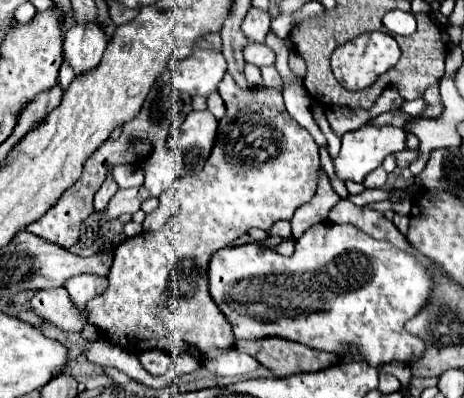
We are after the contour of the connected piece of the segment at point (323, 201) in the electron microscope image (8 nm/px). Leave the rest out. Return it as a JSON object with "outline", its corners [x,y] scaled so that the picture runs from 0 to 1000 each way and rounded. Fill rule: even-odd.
{"outline":[[[690,425],[690,430],[685,430],[681,490],[677,490],[664,510],[655,510],[647,525],[638,525],[638,535],[634,535],[634,545],[629,545],[629,595],[634,595],[634,601],[647,601],[664,570],[703,555],[703,550],[707,550],[707,530],[711,530],[728,505],[733,505],[733,495],[728,495],[728,485],[716,475],[703,430]]]}

